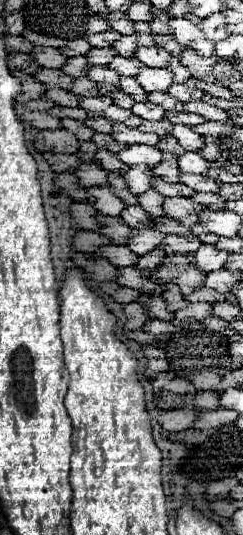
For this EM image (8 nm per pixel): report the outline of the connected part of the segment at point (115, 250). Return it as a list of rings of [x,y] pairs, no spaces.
[[[108,245],[102,247],[100,251],[102,257],[110,259],[116,267],[128,267],[128,265],[136,265],[138,263],[138,255],[134,251],[130,251],[126,245]]]

